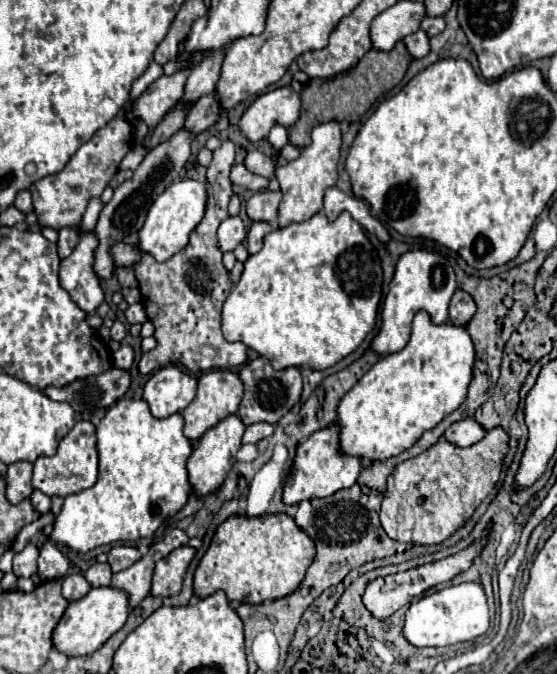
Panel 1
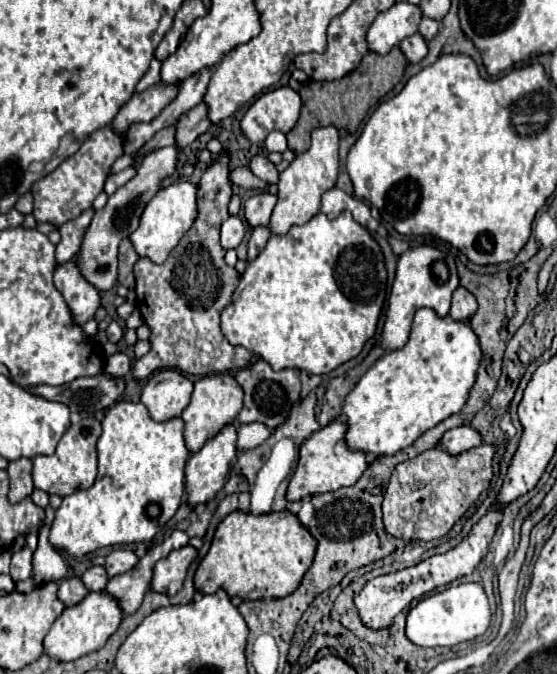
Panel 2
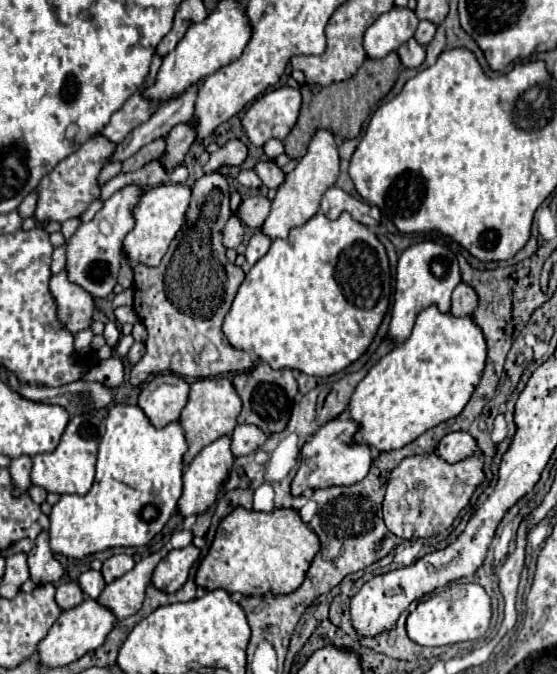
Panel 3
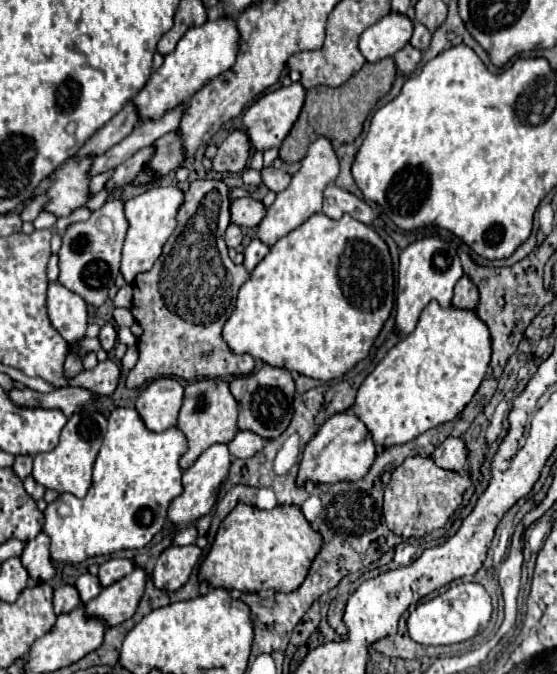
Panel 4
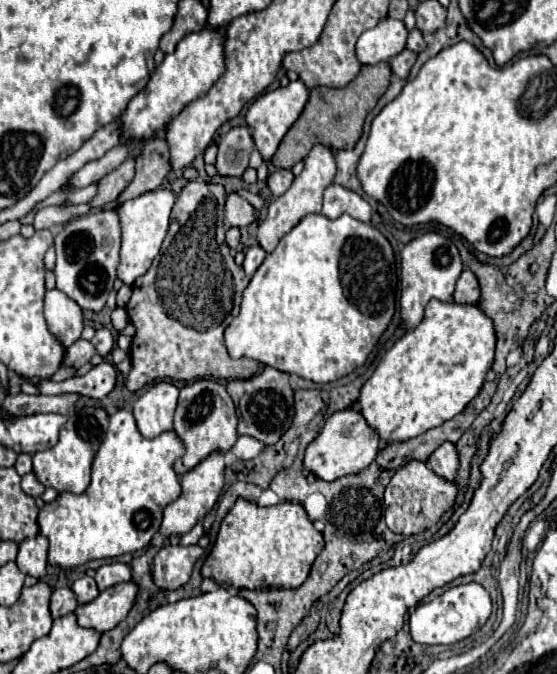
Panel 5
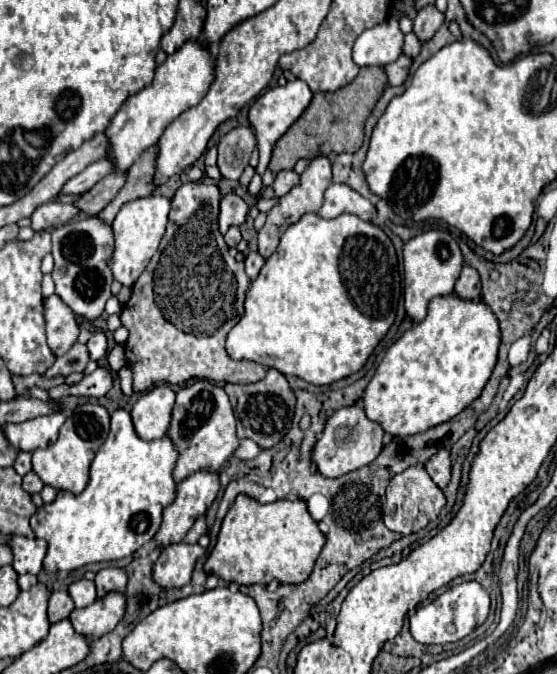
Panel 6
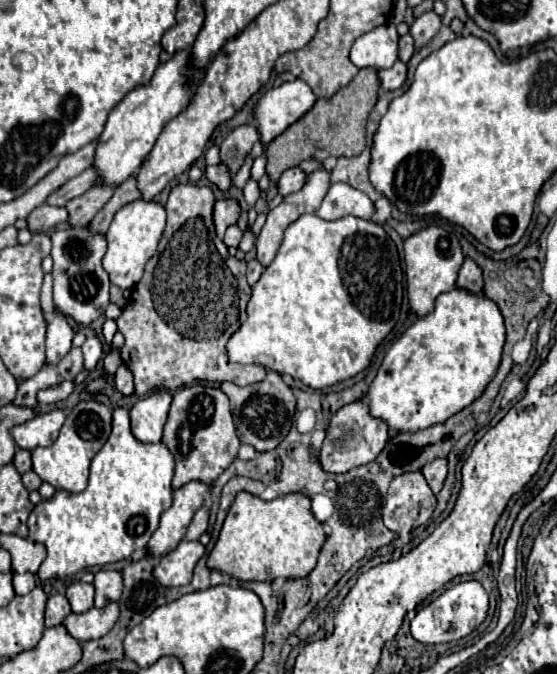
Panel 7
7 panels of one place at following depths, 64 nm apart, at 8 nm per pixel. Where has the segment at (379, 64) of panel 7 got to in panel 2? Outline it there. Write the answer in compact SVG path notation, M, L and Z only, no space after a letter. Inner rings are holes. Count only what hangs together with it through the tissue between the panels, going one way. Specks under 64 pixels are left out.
M408 2L394 4L390 10L378 14L378 18L372 22L366 34L368 50L382 56L388 54L404 38L418 32L420 20L422 14L418 6L412 6Z

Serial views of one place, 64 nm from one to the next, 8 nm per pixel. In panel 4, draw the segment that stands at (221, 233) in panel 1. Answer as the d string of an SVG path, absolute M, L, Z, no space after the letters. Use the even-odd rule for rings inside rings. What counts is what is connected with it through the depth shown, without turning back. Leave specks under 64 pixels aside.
M230 224L228 226L228 230L226 230L226 244L228 244L228 248L236 248L236 246L240 246L240 242L242 242L242 232L240 232L240 226L236 226L236 224Z

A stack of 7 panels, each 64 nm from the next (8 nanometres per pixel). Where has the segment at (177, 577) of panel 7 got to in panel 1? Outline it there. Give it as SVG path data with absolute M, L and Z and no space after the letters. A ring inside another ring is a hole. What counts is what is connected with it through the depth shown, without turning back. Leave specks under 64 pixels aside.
M182 546L172 550L164 560L156 562L154 580L152 580L152 596L176 596L182 588L182 580L188 564L194 558L192 546Z

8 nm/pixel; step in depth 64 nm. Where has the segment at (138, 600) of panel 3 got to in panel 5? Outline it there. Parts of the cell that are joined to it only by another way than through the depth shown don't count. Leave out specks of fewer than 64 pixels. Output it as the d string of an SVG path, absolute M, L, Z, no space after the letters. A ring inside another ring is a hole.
M198 522L198 524L188 532L188 534L182 536L180 544L184 544L184 546L188 546L188 544L198 544L198 540L200 540L202 534L204 534L204 528L202 528L202 522ZM134 582L116 584L108 590L104 590L96 600L76 608L76 612L74 612L76 622L82 628L92 628L100 634L112 630L130 612L134 598L136 598L136 590L138 588Z

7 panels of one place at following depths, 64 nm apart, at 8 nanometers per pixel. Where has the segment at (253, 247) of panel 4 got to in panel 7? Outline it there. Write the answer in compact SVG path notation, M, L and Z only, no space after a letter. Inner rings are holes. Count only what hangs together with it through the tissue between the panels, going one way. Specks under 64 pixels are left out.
M258 260L248 262L248 272L246 272L246 276L248 276L248 284L254 286L254 284L258 282L258 278L262 276L262 272L264 272L264 266L262 266Z

